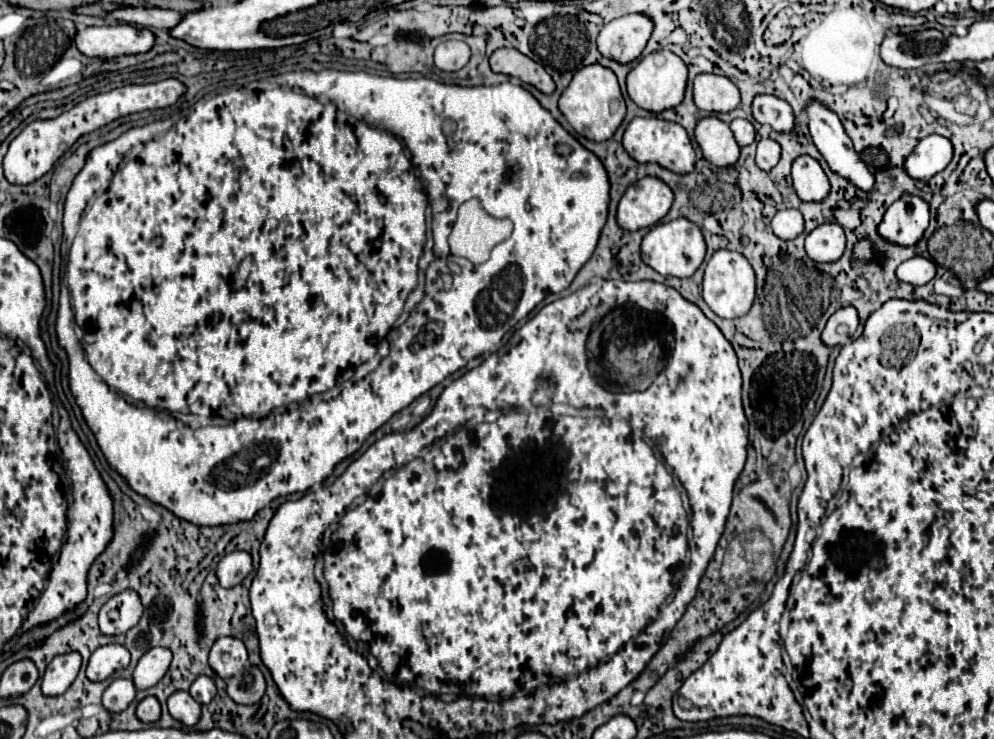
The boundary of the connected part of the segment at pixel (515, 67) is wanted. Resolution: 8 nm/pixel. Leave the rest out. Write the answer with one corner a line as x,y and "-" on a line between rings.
499,48
499,50
495,50
491,54
491,58
489,58
489,64
491,64
493,72
515,76
521,82
535,86
543,94
555,92
555,82
545,72
545,68
541,68
541,64
537,64
531,58
523,56
515,48

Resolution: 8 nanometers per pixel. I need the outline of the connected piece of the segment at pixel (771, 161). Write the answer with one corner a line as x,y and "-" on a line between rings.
761,138
757,142
757,166
761,170
769,172
779,162
779,154
781,154
781,146
775,140

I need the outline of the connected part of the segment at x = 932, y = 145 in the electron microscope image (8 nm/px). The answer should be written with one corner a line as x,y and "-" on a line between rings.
931,134
915,146
911,156
905,158
903,168
913,180
929,180
941,172
953,158
953,146
947,138

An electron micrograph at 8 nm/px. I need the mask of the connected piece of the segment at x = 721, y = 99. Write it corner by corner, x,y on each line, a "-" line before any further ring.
701,74
693,82
693,98
699,110
709,114
731,112
739,106
739,88
725,76

